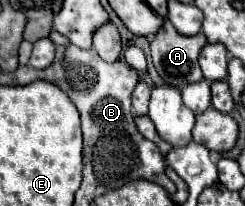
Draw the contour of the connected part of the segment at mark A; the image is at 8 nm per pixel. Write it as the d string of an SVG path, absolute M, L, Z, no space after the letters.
M166 20L156 38L150 42L154 68L166 84L178 90L200 82L204 76L198 66L198 56L204 44L206 38L202 32L196 36L184 36L176 32L170 20Z

